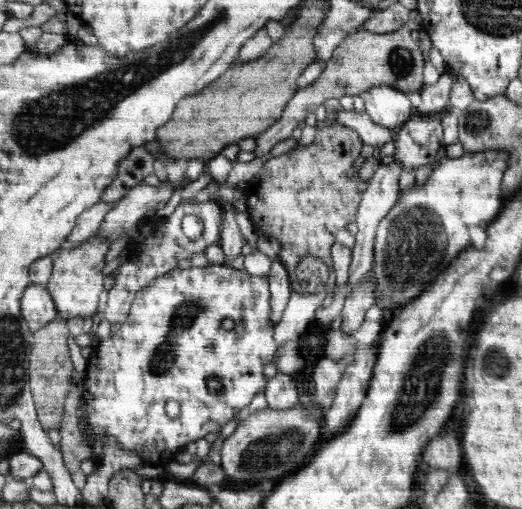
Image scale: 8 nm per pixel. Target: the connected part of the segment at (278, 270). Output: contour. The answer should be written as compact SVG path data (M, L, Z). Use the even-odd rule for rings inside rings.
M279 257L271 261L268 274L269 289L271 292L271 316L272 324L276 327L283 316L285 307L290 300L292 289L290 288L289 274Z

